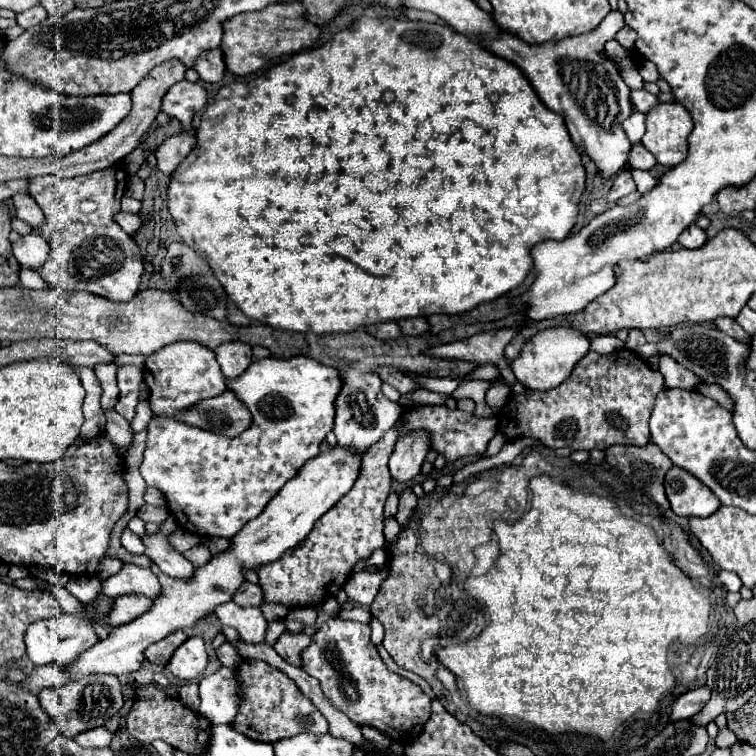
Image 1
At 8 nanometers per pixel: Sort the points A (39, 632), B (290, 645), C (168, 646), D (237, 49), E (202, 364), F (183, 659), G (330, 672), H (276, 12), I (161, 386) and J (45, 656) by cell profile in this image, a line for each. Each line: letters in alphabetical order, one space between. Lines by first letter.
A J
B
C
D H
E I
F
G

